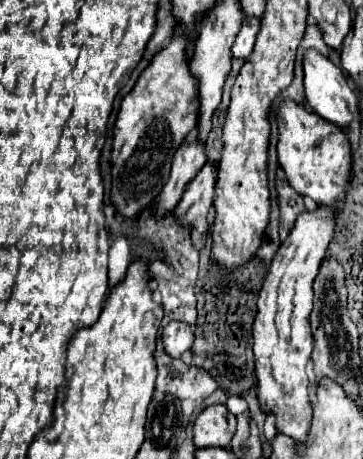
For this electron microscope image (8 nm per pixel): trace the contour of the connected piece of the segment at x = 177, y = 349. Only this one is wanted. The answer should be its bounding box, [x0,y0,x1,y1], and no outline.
[162,322,194,358]

